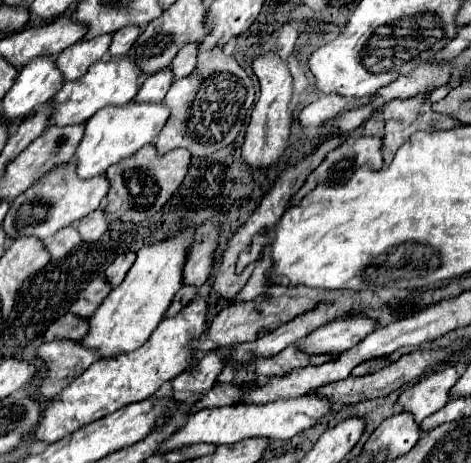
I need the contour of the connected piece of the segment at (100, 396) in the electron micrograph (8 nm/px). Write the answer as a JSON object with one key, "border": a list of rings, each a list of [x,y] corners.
{"border":[[[197,297],[179,315],[165,317],[161,325],[151,333],[149,341],[139,349],[111,359],[95,361],[81,377],[77,377],[71,385],[67,385],[63,393],[49,399],[49,405],[41,415],[41,421],[33,431],[33,439],[45,443],[59,441],[65,435],[73,433],[75,429],[81,429],[83,425],[89,425],[91,421],[97,421],[99,417],[105,417],[115,409],[151,397],[165,381],[171,381],[173,377],[177,377],[179,373],[183,373],[193,365],[195,355],[189,349],[189,343],[197,339],[201,333],[205,333],[207,329],[205,321],[207,321],[207,303]]]}

